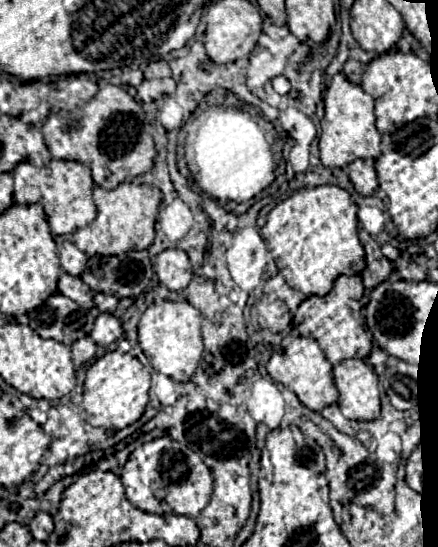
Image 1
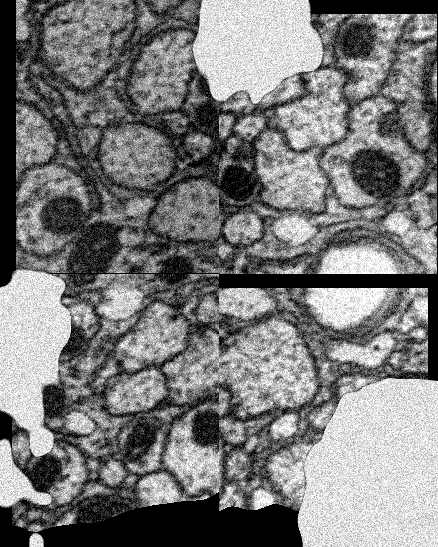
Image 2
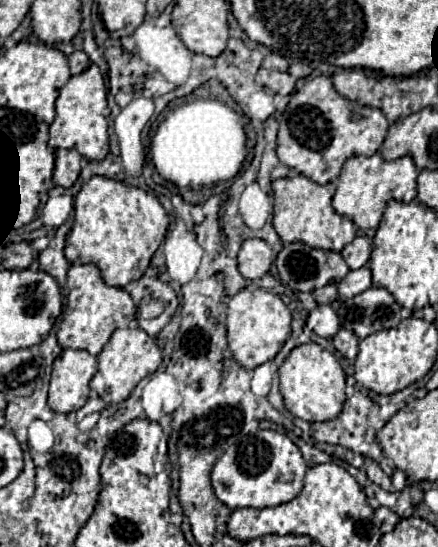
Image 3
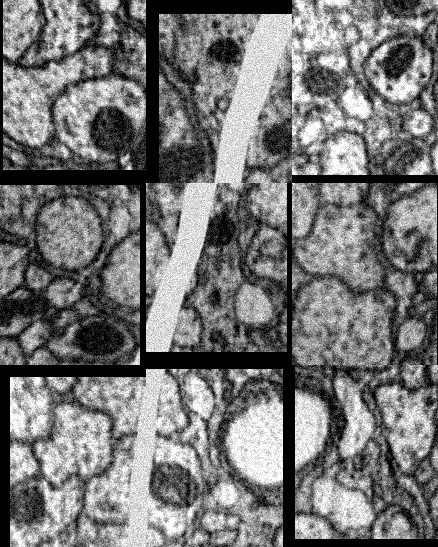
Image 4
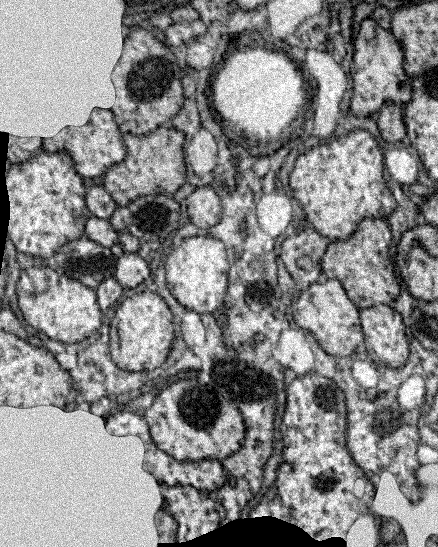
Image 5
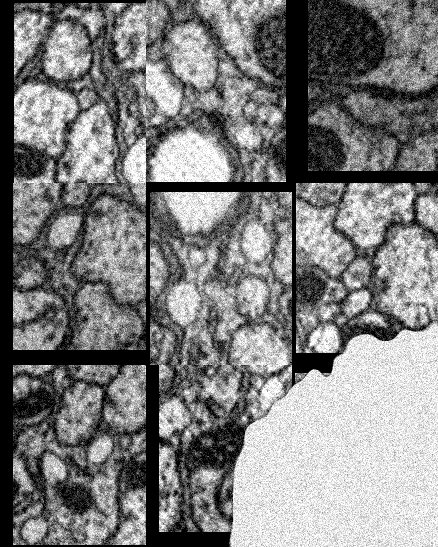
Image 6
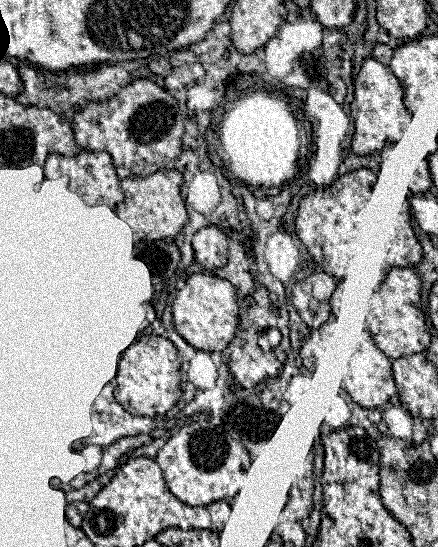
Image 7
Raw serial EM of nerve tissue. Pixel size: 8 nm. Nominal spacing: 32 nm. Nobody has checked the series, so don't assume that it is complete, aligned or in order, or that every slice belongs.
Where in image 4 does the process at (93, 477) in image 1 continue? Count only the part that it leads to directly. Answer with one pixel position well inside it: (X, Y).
(15, 99)

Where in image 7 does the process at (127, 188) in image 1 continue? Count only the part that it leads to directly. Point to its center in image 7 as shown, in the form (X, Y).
(153, 210)

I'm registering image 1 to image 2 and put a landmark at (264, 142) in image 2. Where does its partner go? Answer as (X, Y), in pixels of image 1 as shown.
(88, 246)

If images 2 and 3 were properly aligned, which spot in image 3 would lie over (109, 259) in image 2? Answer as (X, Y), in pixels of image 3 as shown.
(209, 410)

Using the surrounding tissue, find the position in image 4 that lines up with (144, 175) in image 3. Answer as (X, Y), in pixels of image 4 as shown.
(330, 382)

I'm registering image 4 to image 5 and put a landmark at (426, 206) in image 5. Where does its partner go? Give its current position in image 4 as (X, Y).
(427, 288)

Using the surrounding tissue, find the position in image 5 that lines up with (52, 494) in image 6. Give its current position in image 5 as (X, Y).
(411, 418)

